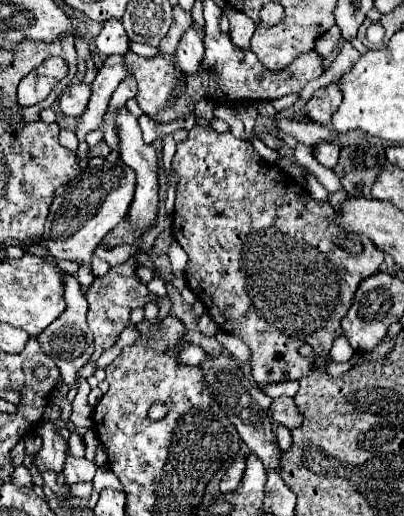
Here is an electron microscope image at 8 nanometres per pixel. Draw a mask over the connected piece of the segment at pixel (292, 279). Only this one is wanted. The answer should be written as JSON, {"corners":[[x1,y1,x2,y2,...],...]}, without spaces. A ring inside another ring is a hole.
{"corners":[[195,125,191,131,189,131,189,137,181,143,177,143,177,153,173,157,173,169,179,177,179,183,177,183,177,199,175,199,175,211,173,211,173,237,175,241,179,241,179,245,185,249,189,261,187,261,187,267,185,267,185,279,187,279,187,285,191,287,191,291,197,295,197,299,205,305,207,313,211,315,211,319,217,323,217,327,229,335,235,335,239,339,243,339,249,349,251,349,251,359,249,359,249,365,251,365,251,373,253,373,253,379,257,381,257,385,267,385,267,383,279,383,279,381,291,381,291,379,301,379,305,375,309,375,309,371,313,369,313,361,305,359,303,355,299,355,299,347,303,343,309,343,315,351,325,351,329,353,331,349,331,343,335,337,339,337,343,333,341,329,341,319,347,315,351,303,353,303,353,295,359,287,359,283,373,275,379,265,383,263,383,255,373,247,373,243,369,243,369,239,363,239,361,235,347,235,343,229,337,229,333,225,333,217,335,217,335,209,331,209,329,201,317,201,309,195,307,187,303,187,297,179,293,179,289,173,281,171,279,165,273,165,273,163,267,163,263,161,253,145,249,141,243,141,243,139,237,139,235,135,231,135,229,131,227,133,217,133,213,127,201,127,201,125],[337,239,355,239,355,241,361,241,363,245,363,251,361,253,349,253,347,249,343,249,341,245,337,245]]}

